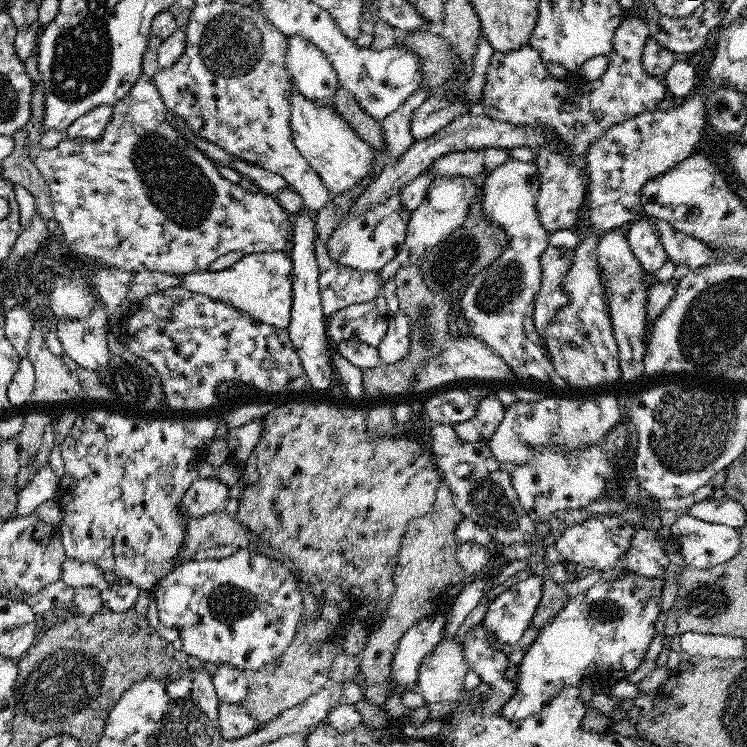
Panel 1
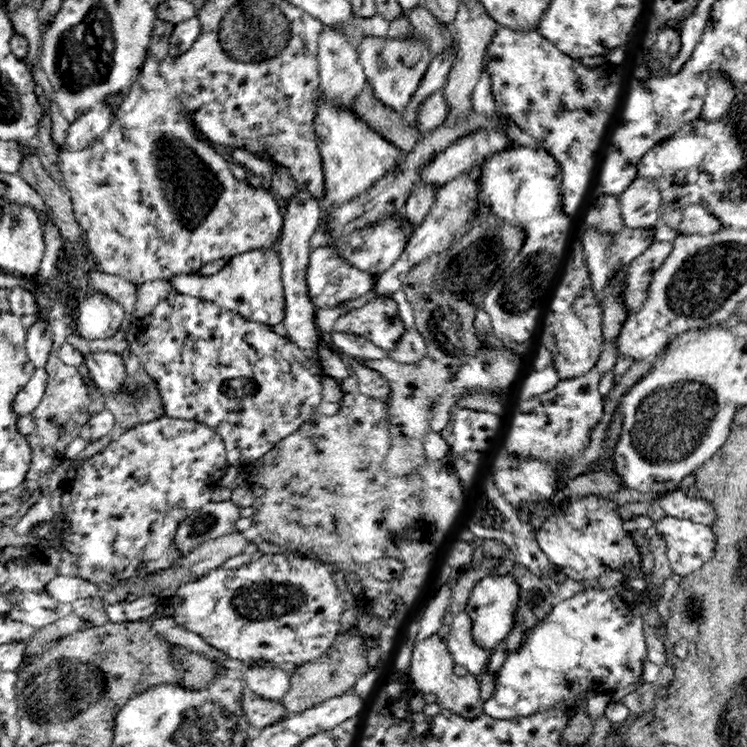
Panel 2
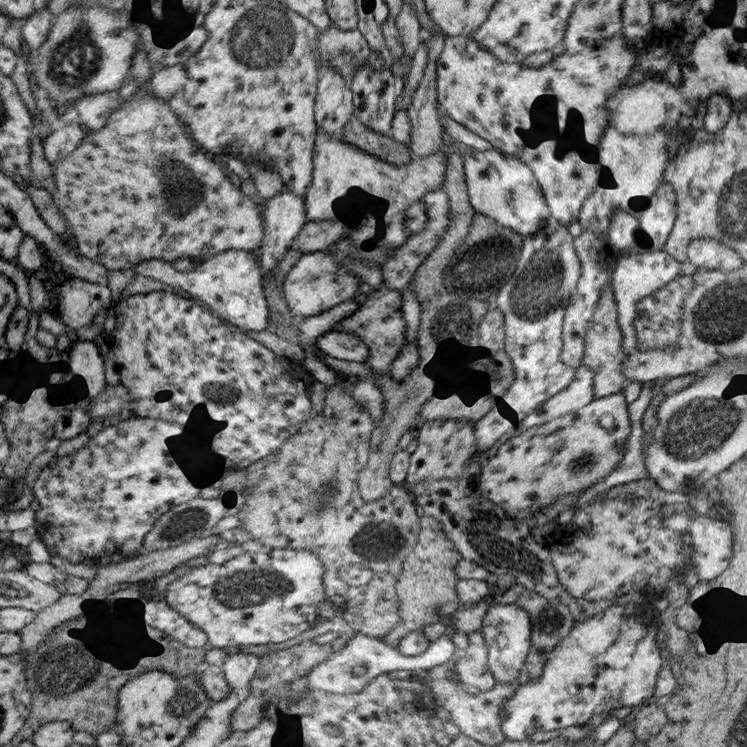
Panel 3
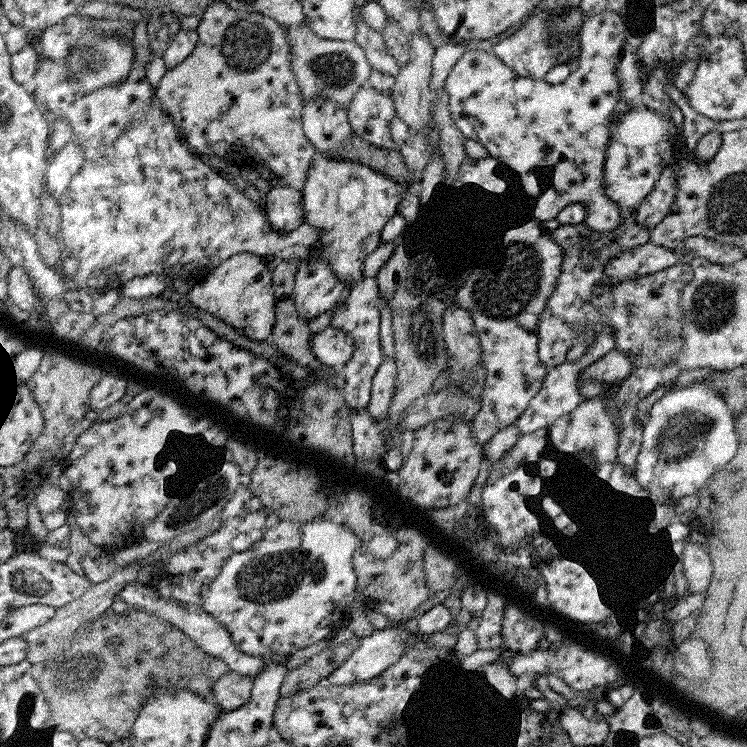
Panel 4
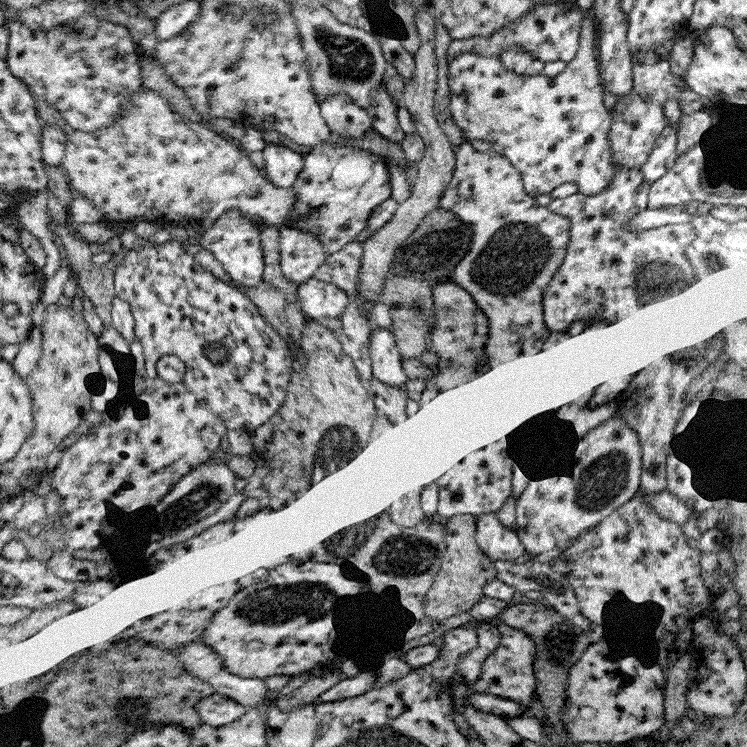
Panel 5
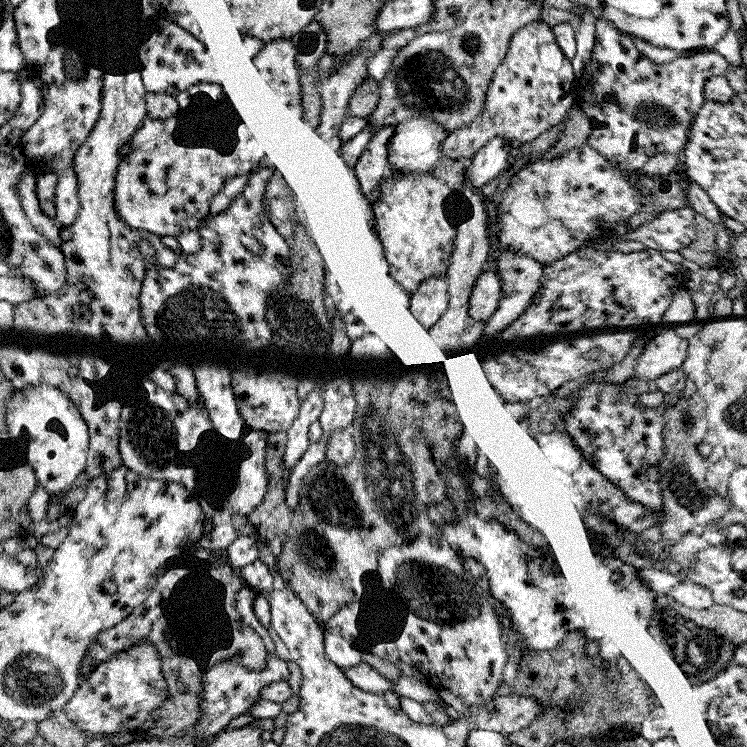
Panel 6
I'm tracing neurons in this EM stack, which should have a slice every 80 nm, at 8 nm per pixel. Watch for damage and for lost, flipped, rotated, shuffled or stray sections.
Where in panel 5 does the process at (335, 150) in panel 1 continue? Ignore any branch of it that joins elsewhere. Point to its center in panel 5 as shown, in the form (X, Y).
(338, 187)

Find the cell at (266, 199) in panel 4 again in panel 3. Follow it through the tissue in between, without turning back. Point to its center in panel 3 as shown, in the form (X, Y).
(286, 217)

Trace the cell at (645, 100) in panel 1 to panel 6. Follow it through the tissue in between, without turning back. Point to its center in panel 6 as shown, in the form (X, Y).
(170, 170)

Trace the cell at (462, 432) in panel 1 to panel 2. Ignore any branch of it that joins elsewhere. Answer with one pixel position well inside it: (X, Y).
(523, 304)

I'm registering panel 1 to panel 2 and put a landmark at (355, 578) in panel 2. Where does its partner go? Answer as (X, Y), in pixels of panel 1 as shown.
(319, 580)

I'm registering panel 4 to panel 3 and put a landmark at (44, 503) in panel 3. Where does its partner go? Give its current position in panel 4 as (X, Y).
(72, 480)

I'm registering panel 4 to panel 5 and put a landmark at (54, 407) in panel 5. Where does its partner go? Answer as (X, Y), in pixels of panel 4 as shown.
(59, 407)

